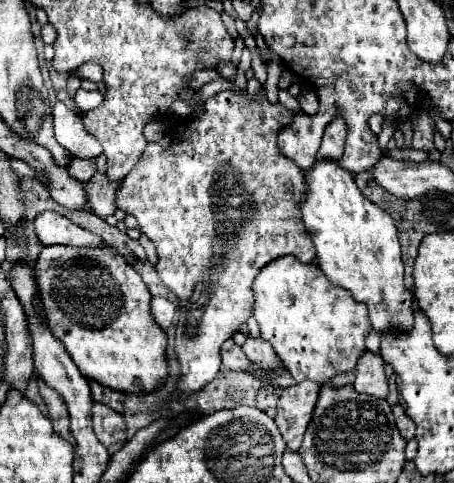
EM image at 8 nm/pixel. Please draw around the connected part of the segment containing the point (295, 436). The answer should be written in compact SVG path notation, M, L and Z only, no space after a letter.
M300 382L280 394L276 424L280 434L284 436L286 446L294 452L300 448L308 422L312 420L320 388L320 382Z

